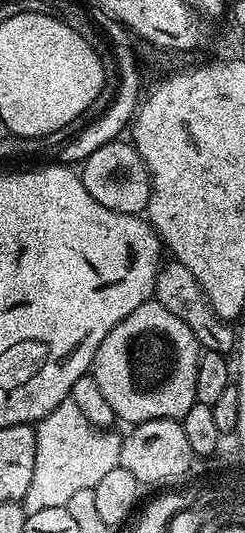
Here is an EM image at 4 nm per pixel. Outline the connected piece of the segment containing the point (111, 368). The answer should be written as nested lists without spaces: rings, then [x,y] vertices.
[[[150,300],[139,304],[139,308],[131,312],[131,316],[119,320],[119,324],[115,324],[111,332],[107,332],[93,358],[91,376],[95,384],[99,384],[99,392],[103,392],[107,404],[111,404],[114,415],[120,421],[122,418],[128,424],[136,424],[156,418],[180,420],[197,401],[197,377],[202,353],[202,345],[185,320],[173,315],[159,301]]]

